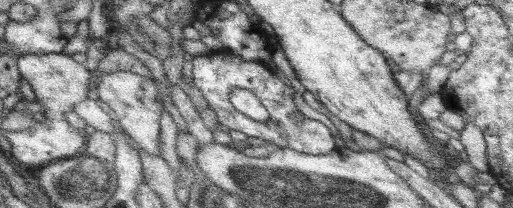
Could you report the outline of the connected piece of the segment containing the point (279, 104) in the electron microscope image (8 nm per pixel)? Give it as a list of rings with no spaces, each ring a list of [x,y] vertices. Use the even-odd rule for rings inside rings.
[[[226,49],[210,50],[209,53],[203,53],[198,56],[190,57],[192,61],[192,75],[194,76],[194,84],[204,96],[208,107],[216,114],[217,122],[226,125],[228,129],[240,131],[247,137],[256,137],[256,139],[264,139],[267,144],[276,145],[279,148],[287,148],[296,152],[301,152],[307,155],[326,155],[336,148],[334,138],[330,129],[322,122],[310,119],[298,111],[294,104],[294,88],[286,85],[282,79],[279,79],[275,74],[275,69],[263,62],[247,62],[245,59],[238,58],[232,52]],[[235,89],[247,89],[254,95],[257,95],[262,102],[262,105],[268,110],[269,120],[267,122],[259,122],[242,115],[234,109],[234,106],[229,100],[230,94]]]

